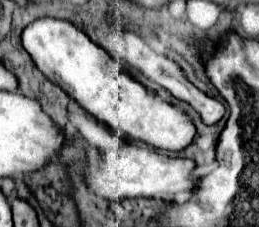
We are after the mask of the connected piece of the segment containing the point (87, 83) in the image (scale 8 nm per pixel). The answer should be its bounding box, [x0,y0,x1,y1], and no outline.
[22,18,196,152]

